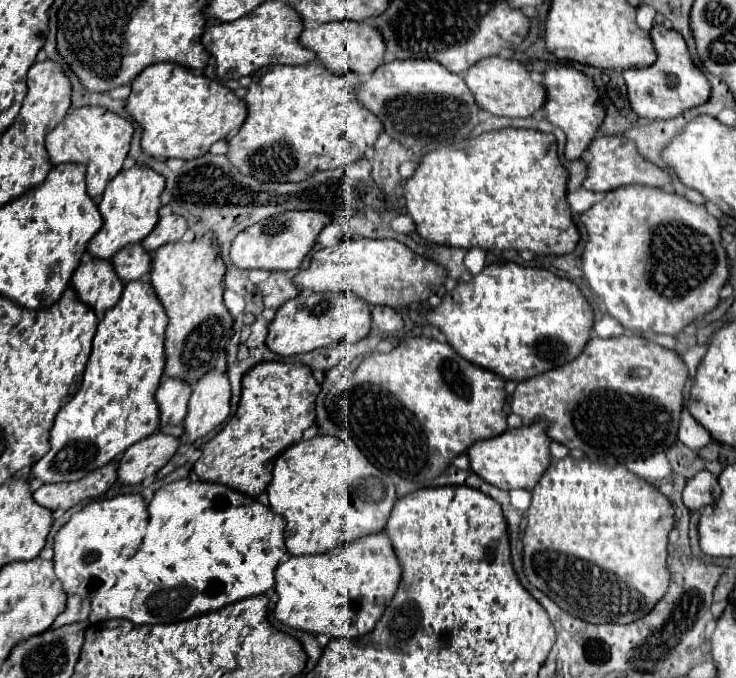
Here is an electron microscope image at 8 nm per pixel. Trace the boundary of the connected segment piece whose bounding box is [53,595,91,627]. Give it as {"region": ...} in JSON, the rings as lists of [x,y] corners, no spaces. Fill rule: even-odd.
{"region":[[[69,595],[67,609],[55,619],[53,627],[67,625],[67,623],[73,623],[73,621],[85,621],[85,619],[89,617],[89,611],[91,611],[91,601],[89,601],[89,597]]]}

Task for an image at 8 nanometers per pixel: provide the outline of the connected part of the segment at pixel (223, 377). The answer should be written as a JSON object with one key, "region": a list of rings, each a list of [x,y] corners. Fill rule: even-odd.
{"region":[[[211,369],[193,385],[193,395],[189,399],[189,411],[185,417],[185,435],[183,443],[193,443],[199,437],[205,437],[217,425],[229,417],[231,385],[227,379],[227,369]]]}

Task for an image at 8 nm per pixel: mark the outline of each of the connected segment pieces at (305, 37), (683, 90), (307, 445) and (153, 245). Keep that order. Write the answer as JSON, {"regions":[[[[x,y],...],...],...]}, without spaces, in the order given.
{"regions":[[[[335,21],[335,23],[323,23],[315,29],[305,29],[299,37],[299,41],[307,49],[315,49],[317,57],[323,61],[329,71],[335,71],[339,75],[343,73],[357,73],[361,77],[369,77],[379,65],[385,63],[385,41],[375,25],[369,21],[357,23],[357,21]]],[[[653,25],[651,39],[659,53],[655,65],[647,69],[623,71],[633,111],[649,119],[673,119],[697,105],[707,103],[711,97],[711,83],[707,81],[703,71],[693,63],[681,33],[677,33],[675,29],[667,29],[665,25]]],[[[315,435],[313,439],[307,439],[307,441],[303,439],[297,445],[291,445],[289,449],[285,449],[285,453],[281,453],[273,465],[273,481],[267,487],[267,493],[269,493],[269,505],[273,513],[283,515],[287,521],[285,545],[291,555],[325,553],[351,539],[359,539],[363,535],[383,531],[397,499],[393,481],[385,473],[381,473],[375,465],[371,465],[353,441],[343,441],[339,437],[333,437],[333,449],[329,449],[329,435]]],[[[165,215],[159,219],[159,223],[155,225],[153,233],[149,233],[149,237],[145,237],[141,241],[141,245],[153,253],[157,247],[165,245],[165,243],[173,243],[179,241],[183,237],[183,233],[187,231],[187,221],[181,215]]]]}

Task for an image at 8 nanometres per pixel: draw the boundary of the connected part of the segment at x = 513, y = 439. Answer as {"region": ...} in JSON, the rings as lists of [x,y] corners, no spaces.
{"region":[[[537,421],[529,427],[523,425],[519,429],[507,429],[505,433],[493,437],[493,439],[479,441],[467,453],[471,459],[471,469],[479,477],[483,477],[487,483],[491,483],[499,489],[505,489],[505,491],[509,491],[509,489],[531,491],[551,463],[549,443],[551,443],[551,439],[547,435],[547,423]]]}

